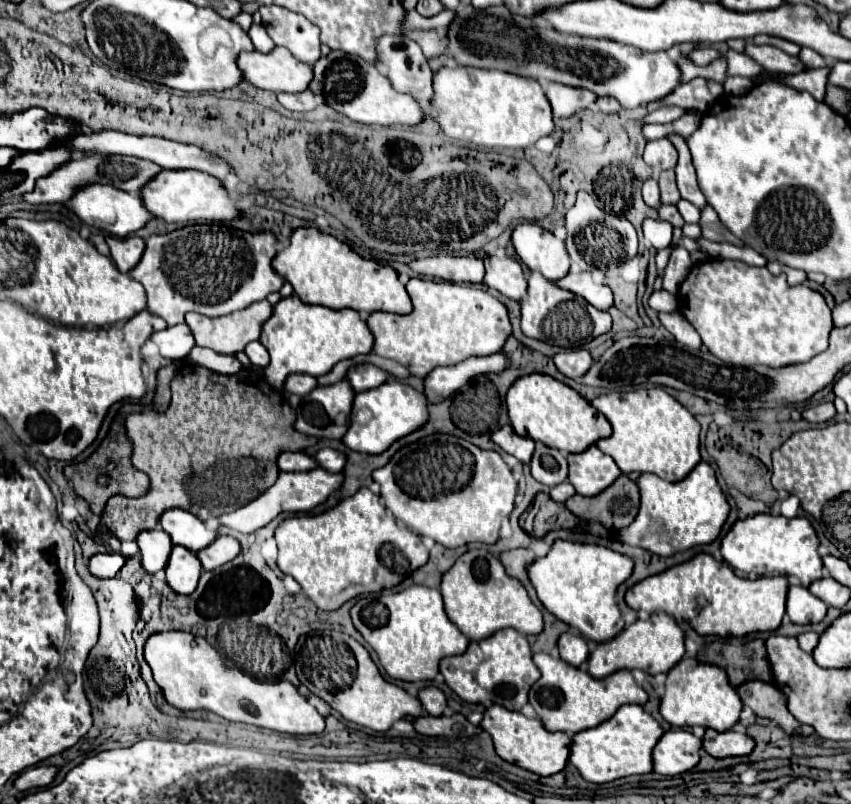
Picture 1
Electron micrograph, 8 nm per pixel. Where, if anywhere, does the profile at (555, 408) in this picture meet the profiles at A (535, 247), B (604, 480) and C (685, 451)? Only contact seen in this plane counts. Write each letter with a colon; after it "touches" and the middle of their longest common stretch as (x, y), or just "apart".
A: apart
B: touches (582, 450)
C: touches (605, 418)

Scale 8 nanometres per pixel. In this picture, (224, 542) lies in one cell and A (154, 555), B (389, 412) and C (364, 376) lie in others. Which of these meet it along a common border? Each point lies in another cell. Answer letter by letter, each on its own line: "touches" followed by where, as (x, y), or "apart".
A: apart
B: apart
C: apart

